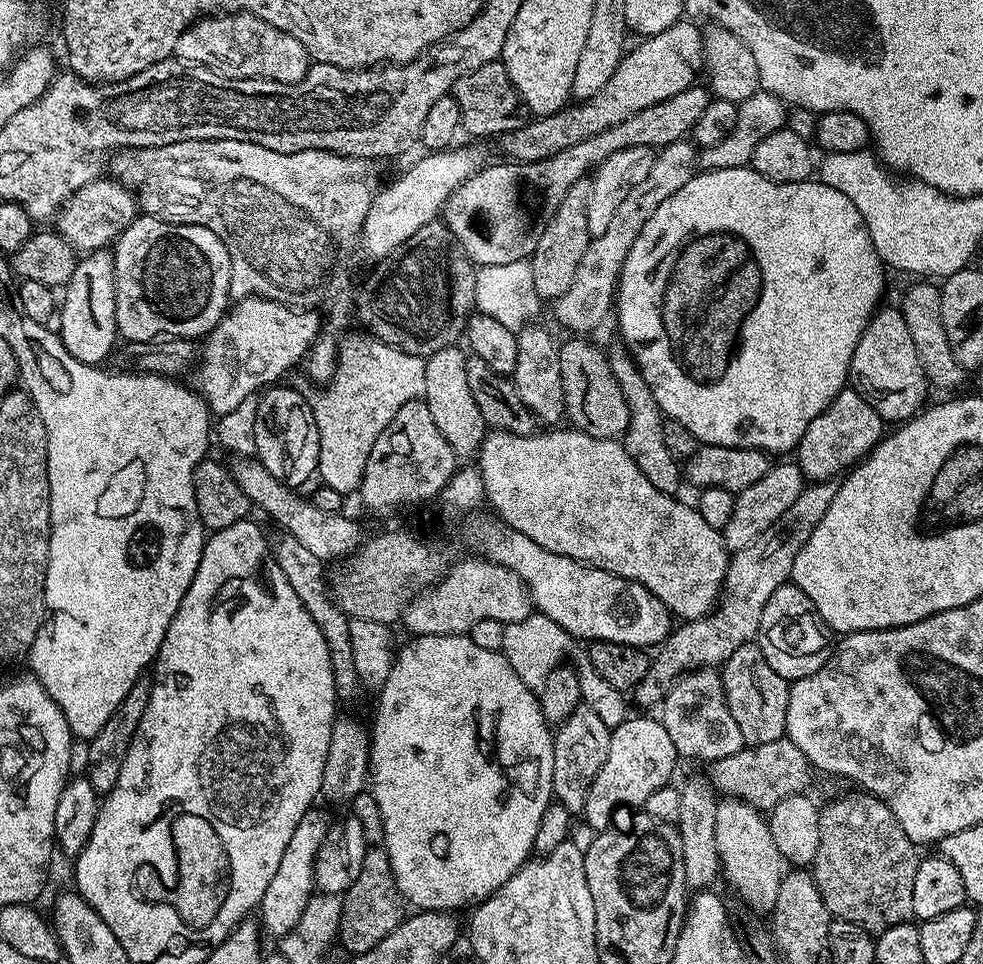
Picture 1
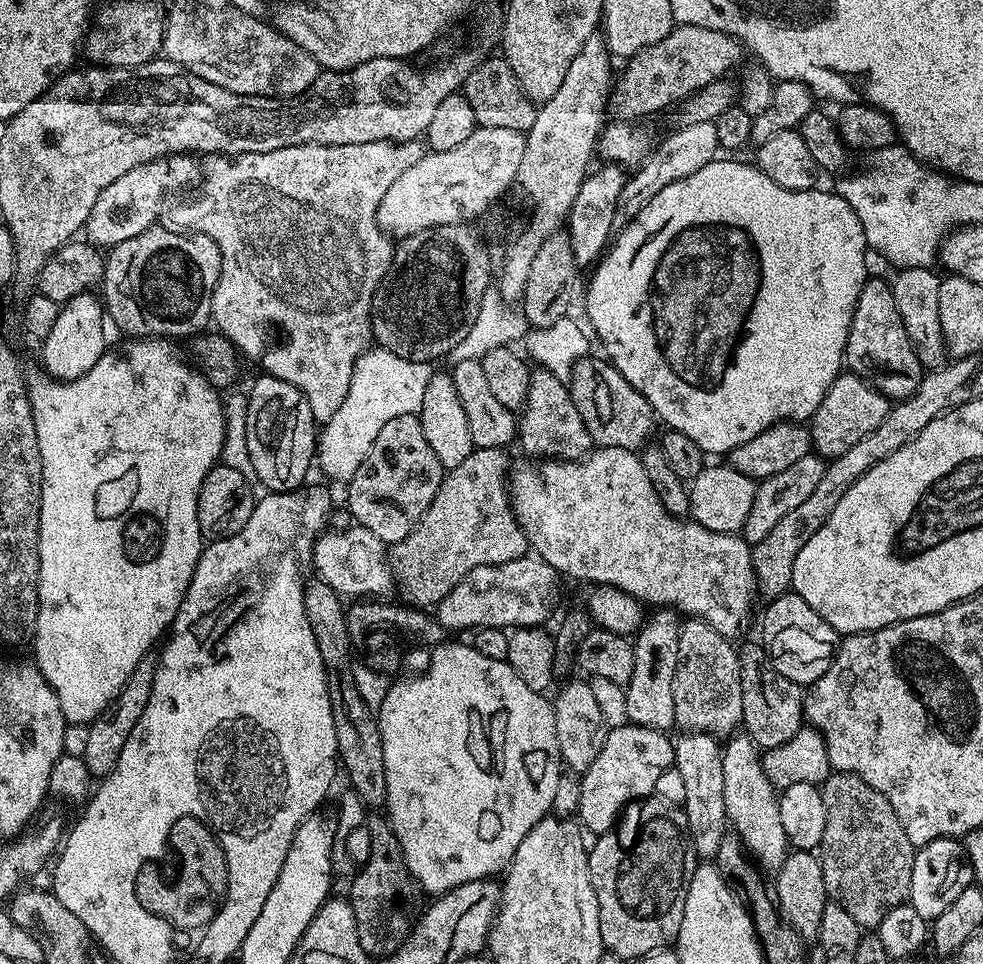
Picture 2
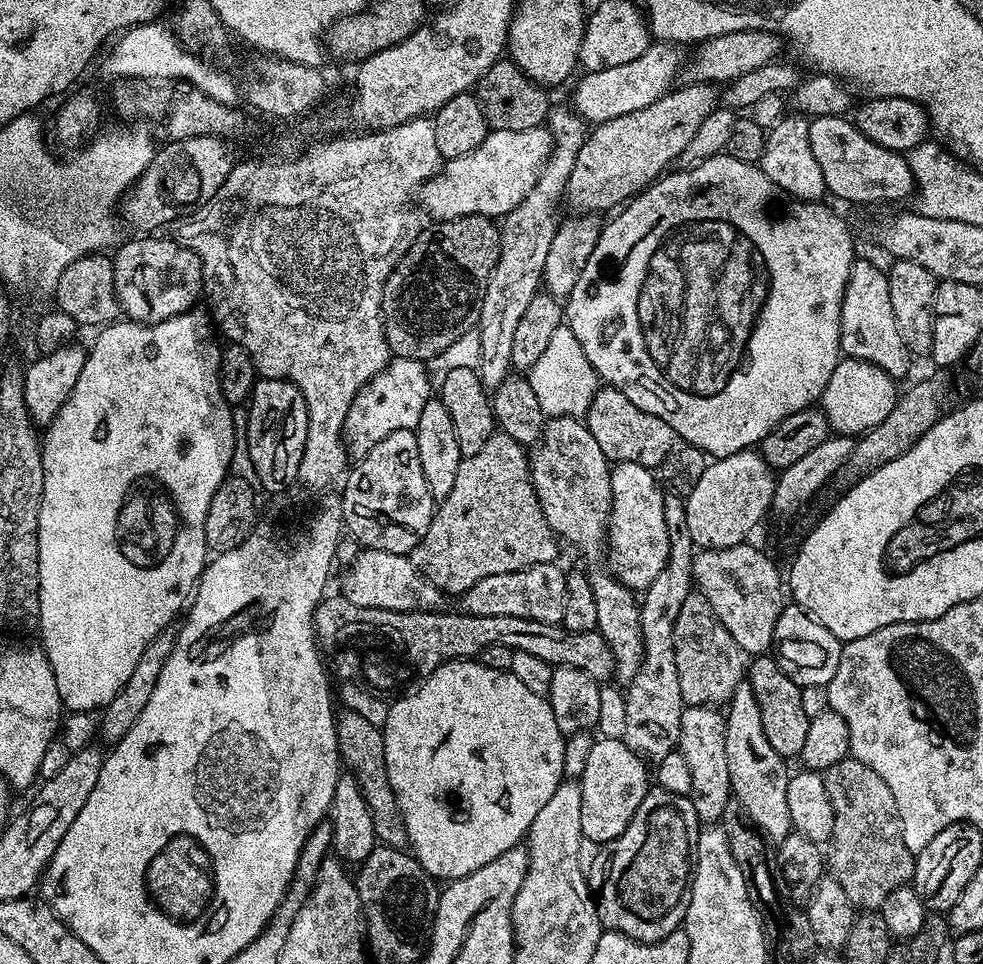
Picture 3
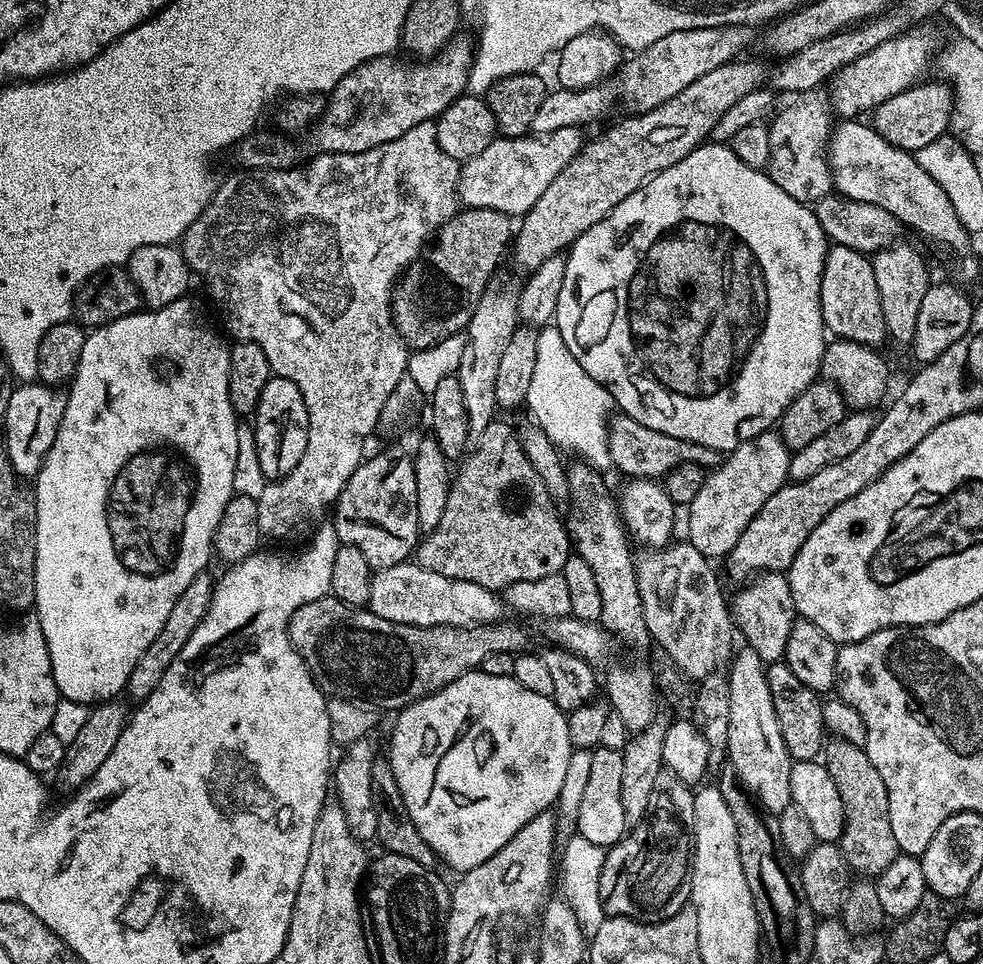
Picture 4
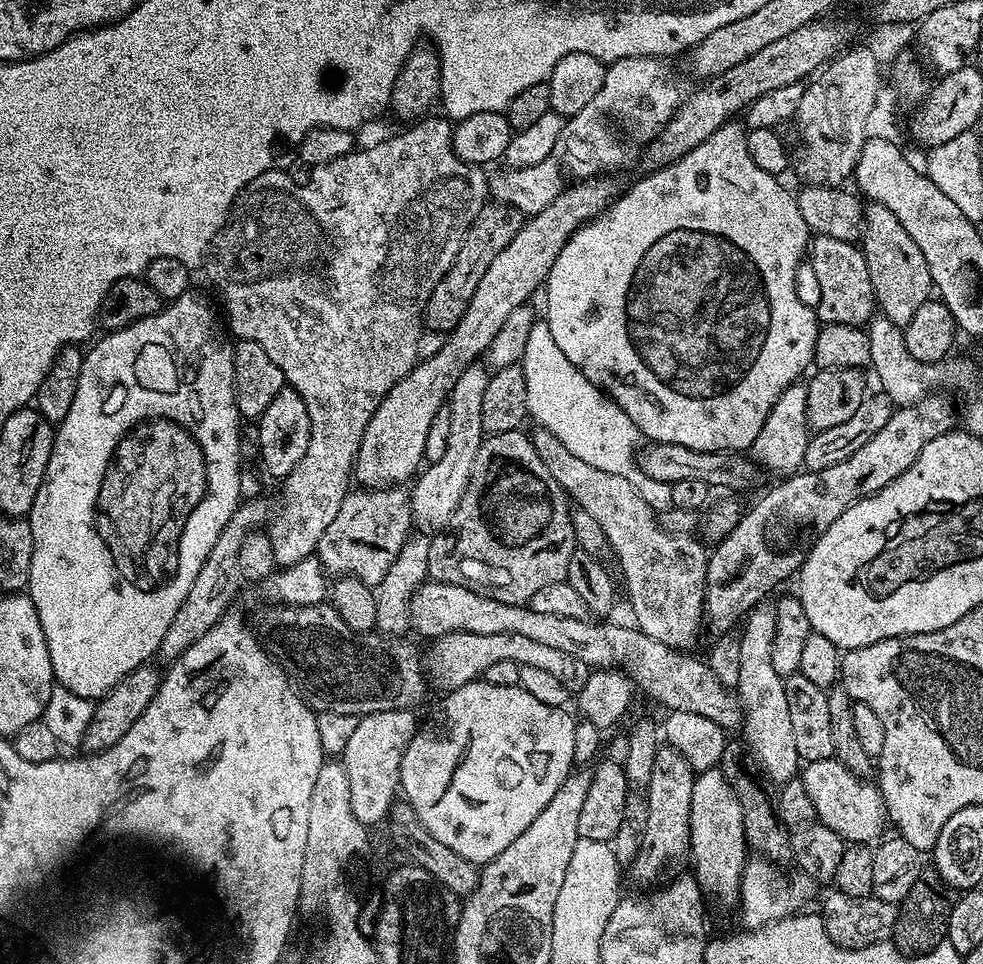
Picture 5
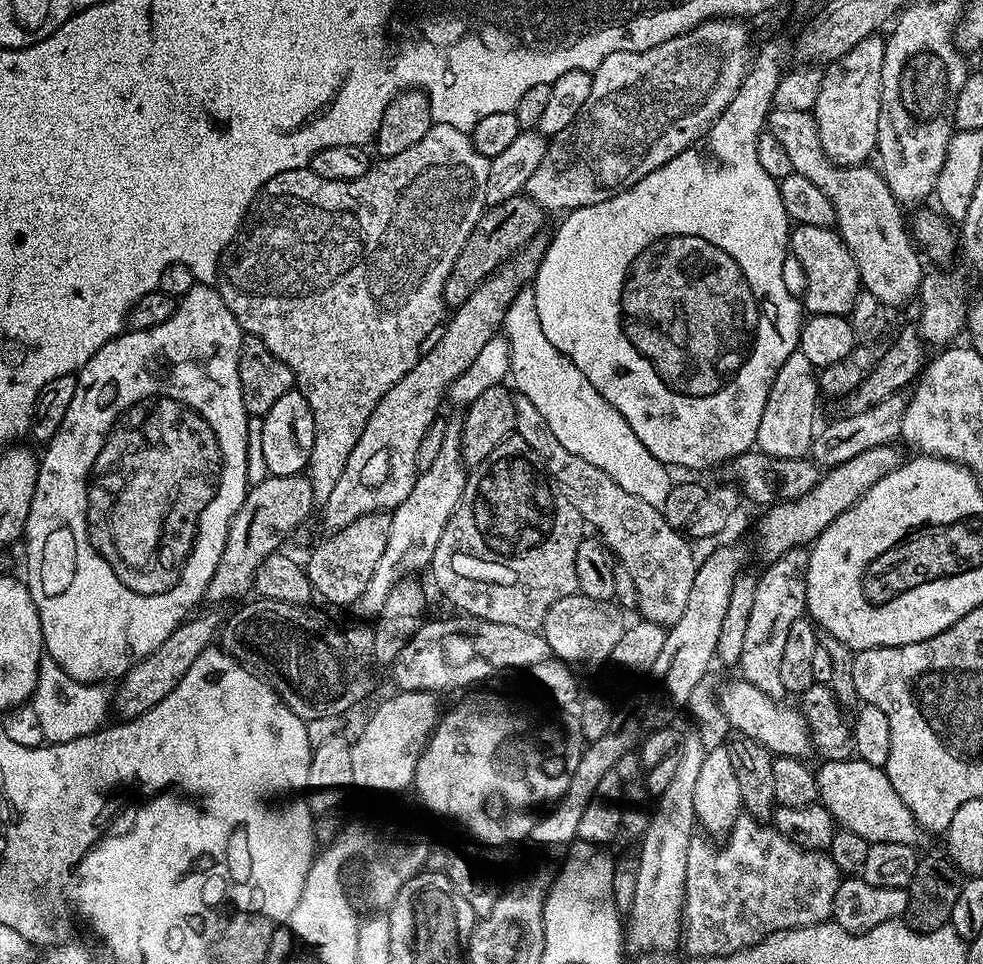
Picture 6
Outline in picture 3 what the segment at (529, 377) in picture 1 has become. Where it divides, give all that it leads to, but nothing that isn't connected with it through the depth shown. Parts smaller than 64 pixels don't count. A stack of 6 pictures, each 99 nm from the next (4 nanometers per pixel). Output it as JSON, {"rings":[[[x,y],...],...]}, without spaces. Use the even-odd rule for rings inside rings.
{"rings":[[[553,416],[544,425],[544,435],[536,441],[528,458],[532,485],[538,494],[542,514],[561,541],[573,544],[588,560],[604,560],[608,543],[608,525],[612,519],[612,468],[598,447],[587,423],[575,416]]]}

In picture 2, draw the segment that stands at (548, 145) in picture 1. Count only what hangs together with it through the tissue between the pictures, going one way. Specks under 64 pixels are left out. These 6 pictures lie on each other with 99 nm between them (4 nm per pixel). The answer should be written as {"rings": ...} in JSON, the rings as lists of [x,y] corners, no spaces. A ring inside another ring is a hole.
{"rings":[[[676,24],[662,42],[654,42],[627,61],[624,77],[615,81],[608,98],[607,115],[616,122],[640,122],[663,108],[671,109],[691,92],[710,86],[710,82],[725,79],[746,56],[746,49],[735,36],[706,26]]]}

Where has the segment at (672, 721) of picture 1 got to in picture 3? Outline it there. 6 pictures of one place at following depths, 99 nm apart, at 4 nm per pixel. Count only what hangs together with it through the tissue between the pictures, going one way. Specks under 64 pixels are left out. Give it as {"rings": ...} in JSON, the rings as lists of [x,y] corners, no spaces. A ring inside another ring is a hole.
{"rings":[[[693,590],[682,602],[682,610],[678,610],[678,622],[674,622],[674,650],[678,666],[678,686],[682,686],[682,698],[685,705],[710,704],[723,705],[731,700],[734,690],[746,680],[746,654],[734,642],[730,630],[722,626],[720,619],[714,614],[710,602],[699,590]]]}

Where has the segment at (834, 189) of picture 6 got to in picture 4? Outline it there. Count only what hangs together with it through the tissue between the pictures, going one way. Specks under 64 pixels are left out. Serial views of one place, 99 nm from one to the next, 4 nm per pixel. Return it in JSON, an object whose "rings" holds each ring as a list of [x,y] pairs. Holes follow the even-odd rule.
{"rings":[[[897,242],[871,257],[874,279],[878,281],[878,298],[882,298],[882,318],[886,318],[889,337],[904,346],[911,345],[914,329],[918,327],[918,310],[922,307],[922,297],[926,295],[930,283],[928,268],[916,248]]]}

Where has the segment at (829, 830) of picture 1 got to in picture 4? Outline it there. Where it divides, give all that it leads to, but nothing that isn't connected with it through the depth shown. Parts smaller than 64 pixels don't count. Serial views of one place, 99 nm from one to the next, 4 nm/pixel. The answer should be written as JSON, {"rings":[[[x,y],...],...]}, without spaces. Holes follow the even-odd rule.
{"rings":[[[835,738],[829,739],[822,749],[822,763],[834,778],[834,786],[838,786],[838,794],[844,806],[844,833],[839,838],[839,846],[846,858],[849,869],[864,878],[875,878],[901,855],[898,842],[894,842],[894,830],[890,827],[890,798],[886,794],[886,782],[882,782],[882,774],[874,770],[874,762],[864,753],[863,747],[854,742],[846,742]]]}

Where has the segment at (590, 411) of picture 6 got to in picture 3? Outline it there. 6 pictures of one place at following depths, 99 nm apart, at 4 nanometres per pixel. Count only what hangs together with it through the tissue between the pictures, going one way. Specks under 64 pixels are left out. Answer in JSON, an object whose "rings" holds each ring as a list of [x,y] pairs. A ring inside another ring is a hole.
{"rings":[[[560,323],[558,330],[554,330],[546,351],[534,366],[528,369],[526,378],[538,397],[538,406],[542,406],[545,417],[575,416],[584,418],[588,415],[590,402],[596,396],[598,377],[594,366],[582,354],[582,346],[578,338],[574,338],[574,330],[570,330],[567,323]]]}

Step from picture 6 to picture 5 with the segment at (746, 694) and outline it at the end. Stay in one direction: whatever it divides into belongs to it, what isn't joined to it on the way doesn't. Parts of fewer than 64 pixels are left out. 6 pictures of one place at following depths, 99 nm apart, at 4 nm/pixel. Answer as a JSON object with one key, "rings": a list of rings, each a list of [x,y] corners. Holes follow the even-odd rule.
{"rings":[[[429,579],[420,585],[412,596],[411,627],[427,638],[444,635],[445,632],[469,632],[470,634],[523,634],[535,638],[546,646],[566,650],[582,658],[589,669],[615,668],[628,673],[633,685],[648,696],[653,696],[668,710],[690,710],[690,714],[702,714],[710,722],[718,722],[726,730],[739,729],[742,724],[740,701],[735,691],[721,686],[703,659],[695,660],[683,651],[668,648],[662,642],[650,638],[635,626],[623,628],[620,624],[592,622],[587,619],[562,618],[556,614],[538,614],[530,606],[506,604],[494,598],[479,596],[474,590],[443,584]]]}

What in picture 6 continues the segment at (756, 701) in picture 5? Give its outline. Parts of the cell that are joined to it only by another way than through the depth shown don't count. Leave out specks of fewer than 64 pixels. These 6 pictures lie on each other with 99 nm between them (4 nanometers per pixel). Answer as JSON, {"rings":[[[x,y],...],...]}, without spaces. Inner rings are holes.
{"rings":[[[807,547],[792,548],[788,552],[783,552],[777,560],[771,561],[767,565],[768,569],[756,576],[754,607],[746,625],[746,638],[742,645],[738,671],[746,682],[777,698],[785,695],[780,671],[790,626],[794,626],[794,622],[805,615],[808,606],[806,602],[808,554]]]}

